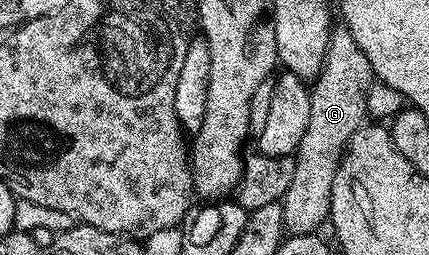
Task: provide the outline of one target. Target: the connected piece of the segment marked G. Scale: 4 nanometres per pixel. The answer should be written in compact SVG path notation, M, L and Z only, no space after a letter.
M343 26L334 27L329 34L321 73L311 84L311 118L292 161L291 184L280 201L285 231L289 236L316 233L317 227L329 220L331 186L345 156L345 148L351 142L351 134L366 123L367 94L374 81L371 62L367 62L367 54L359 50L359 42L351 38L351 30Z

